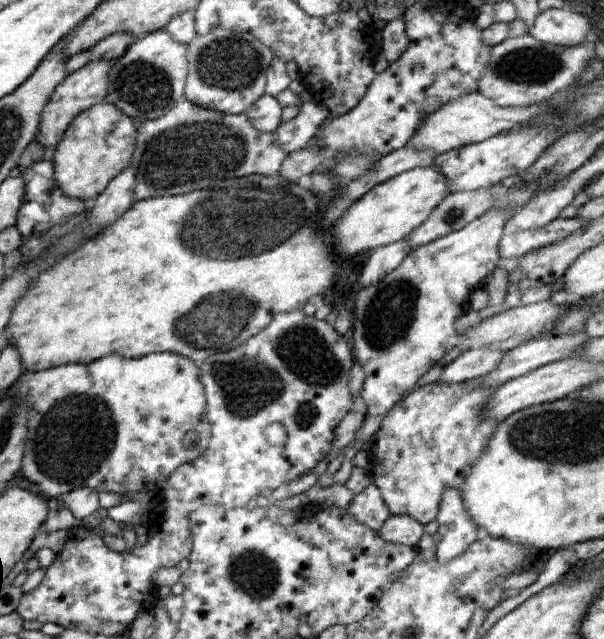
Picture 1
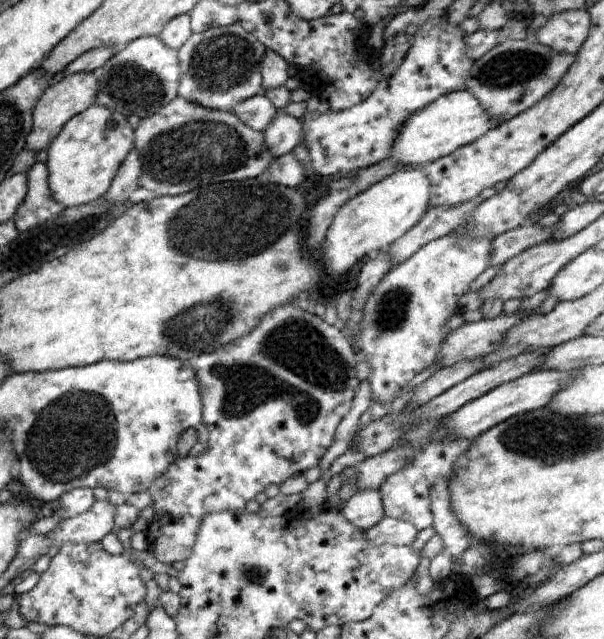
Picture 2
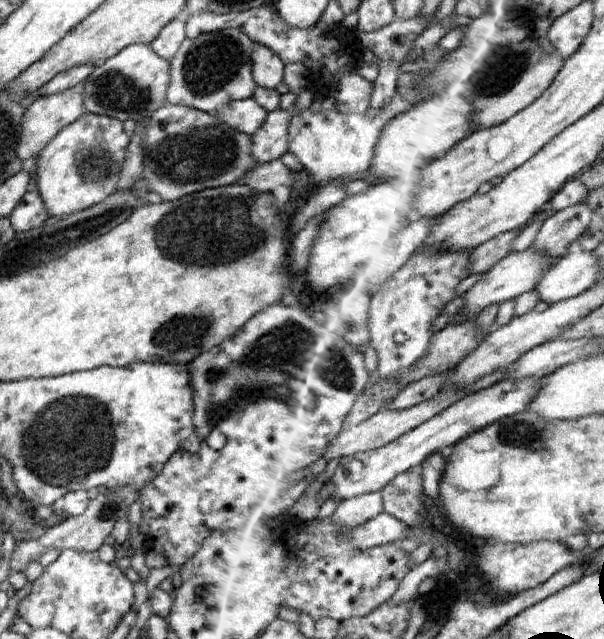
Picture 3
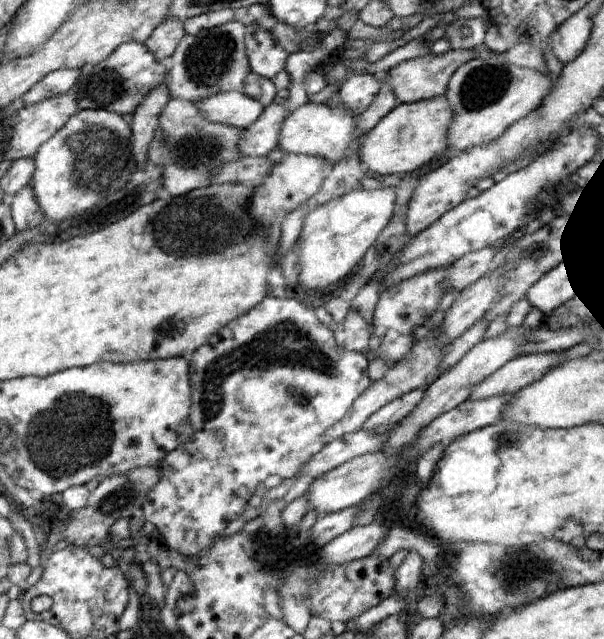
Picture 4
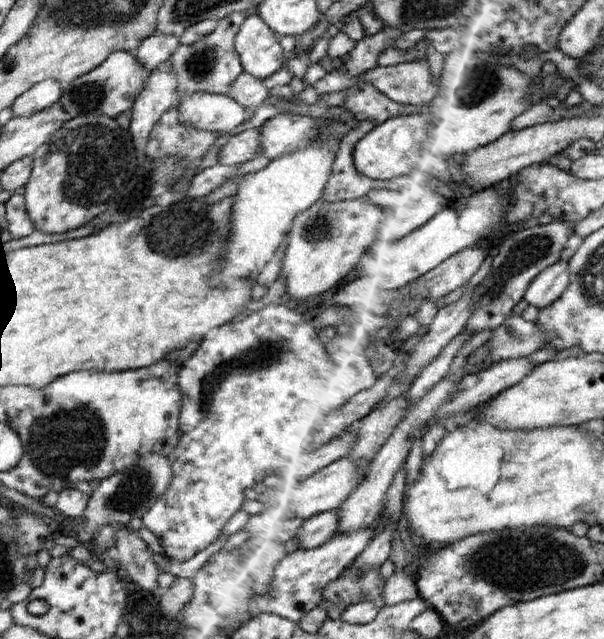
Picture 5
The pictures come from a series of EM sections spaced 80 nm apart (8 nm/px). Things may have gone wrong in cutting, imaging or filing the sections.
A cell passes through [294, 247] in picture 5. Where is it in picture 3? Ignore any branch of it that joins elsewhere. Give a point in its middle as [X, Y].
[350, 231]

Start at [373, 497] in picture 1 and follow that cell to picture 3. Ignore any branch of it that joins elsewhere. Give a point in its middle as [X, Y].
[349, 513]

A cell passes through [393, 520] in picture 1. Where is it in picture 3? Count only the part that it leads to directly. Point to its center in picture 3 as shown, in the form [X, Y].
[385, 529]

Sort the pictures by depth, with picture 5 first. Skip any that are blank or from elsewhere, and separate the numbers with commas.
5, 4, 3, 2, 1

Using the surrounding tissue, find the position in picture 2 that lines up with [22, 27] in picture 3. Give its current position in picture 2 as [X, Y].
[24, 22]

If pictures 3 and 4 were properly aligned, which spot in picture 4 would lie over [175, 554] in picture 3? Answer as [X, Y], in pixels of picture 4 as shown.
[177, 549]

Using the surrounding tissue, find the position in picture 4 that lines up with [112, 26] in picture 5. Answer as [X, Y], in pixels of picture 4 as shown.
[115, 20]

